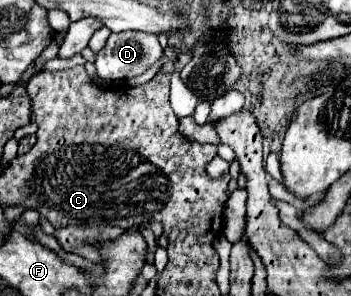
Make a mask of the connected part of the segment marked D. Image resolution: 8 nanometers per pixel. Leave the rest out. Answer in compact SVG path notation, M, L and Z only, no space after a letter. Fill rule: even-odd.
M147 32L111 34L105 48L97 52L97 74L109 82L135 78L157 64L163 56L159 36Z

